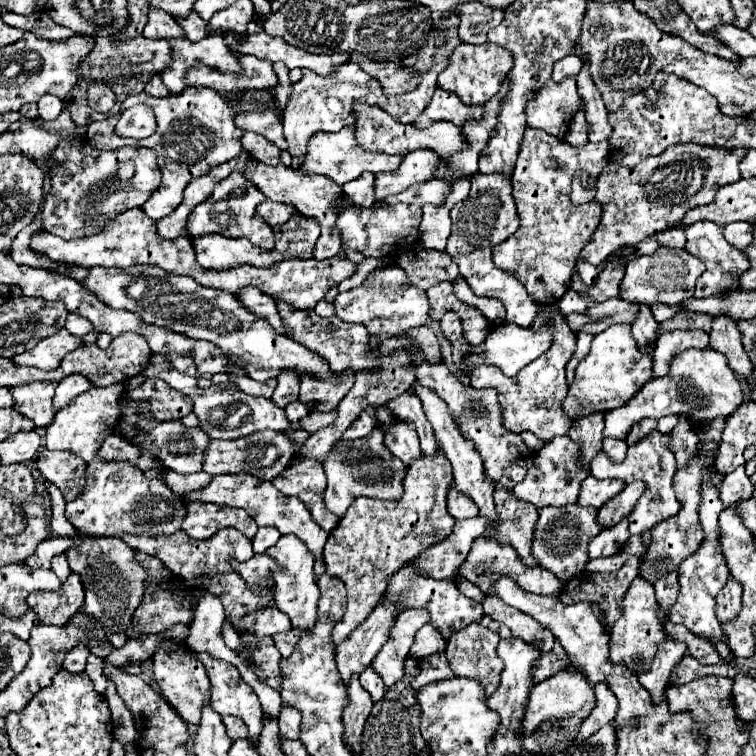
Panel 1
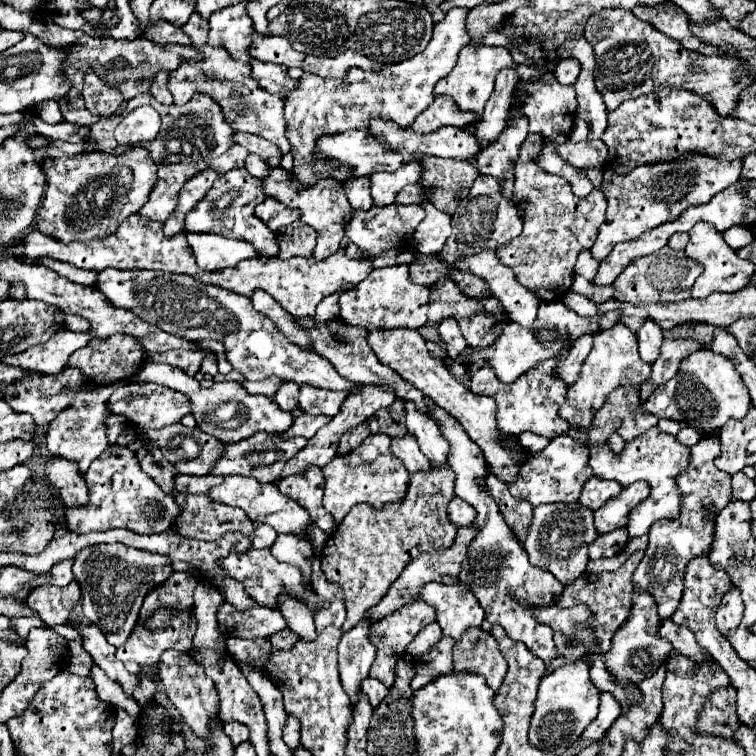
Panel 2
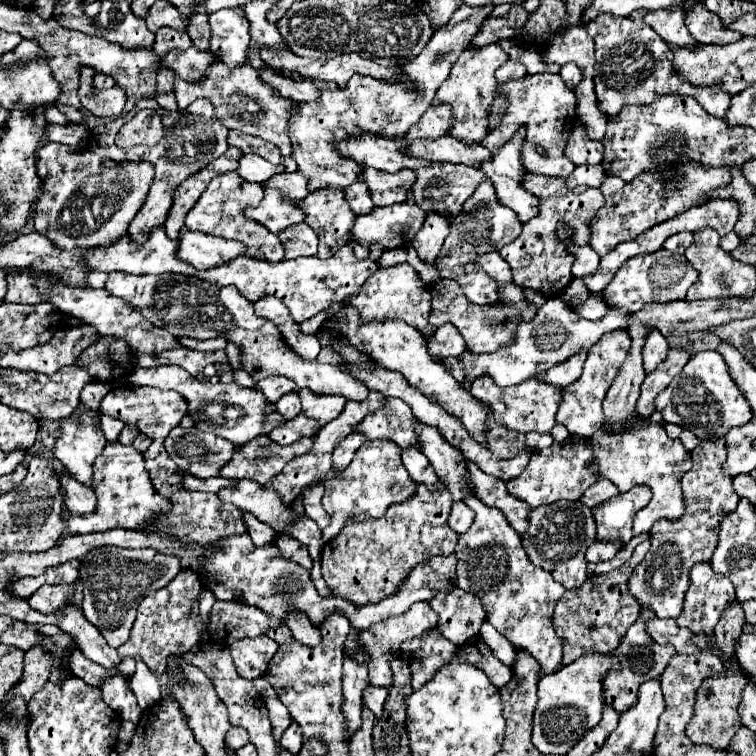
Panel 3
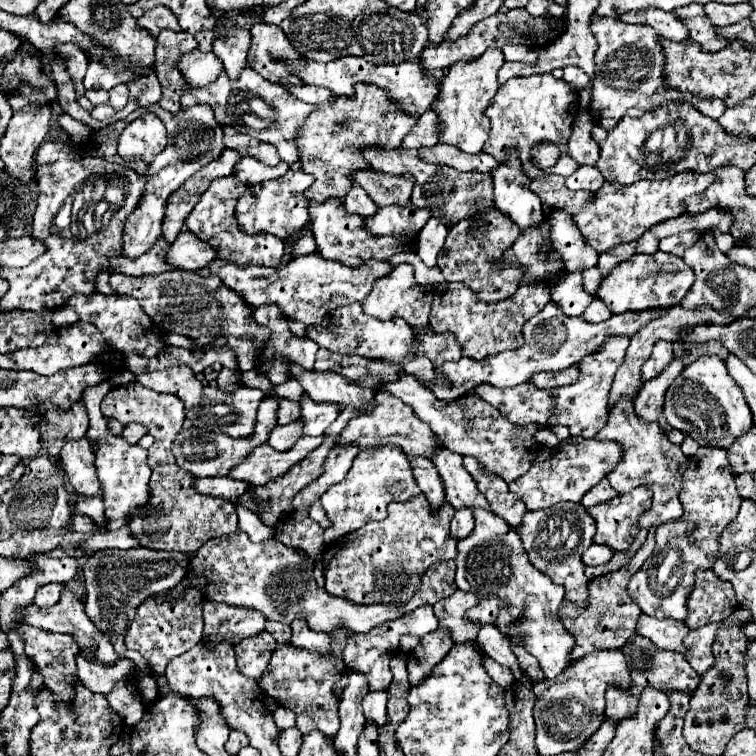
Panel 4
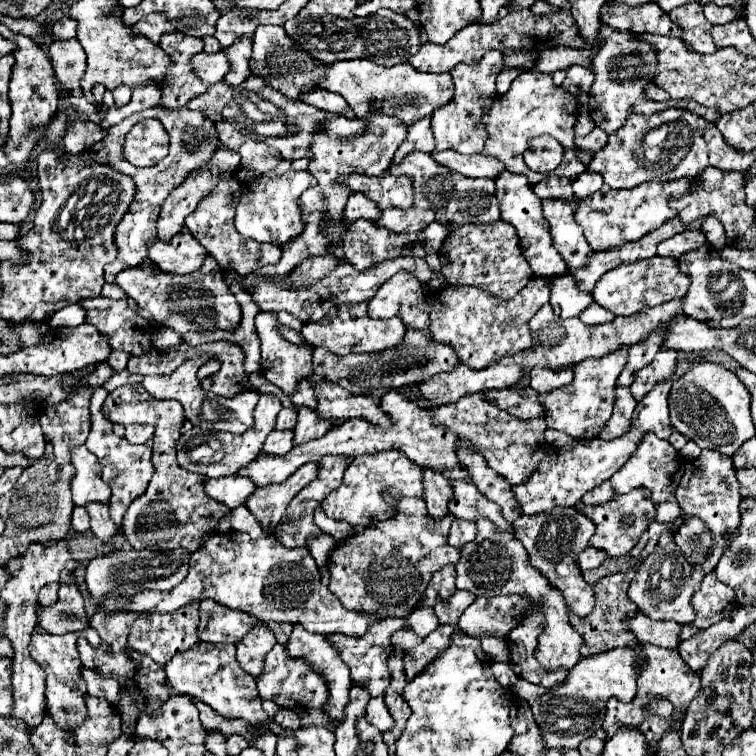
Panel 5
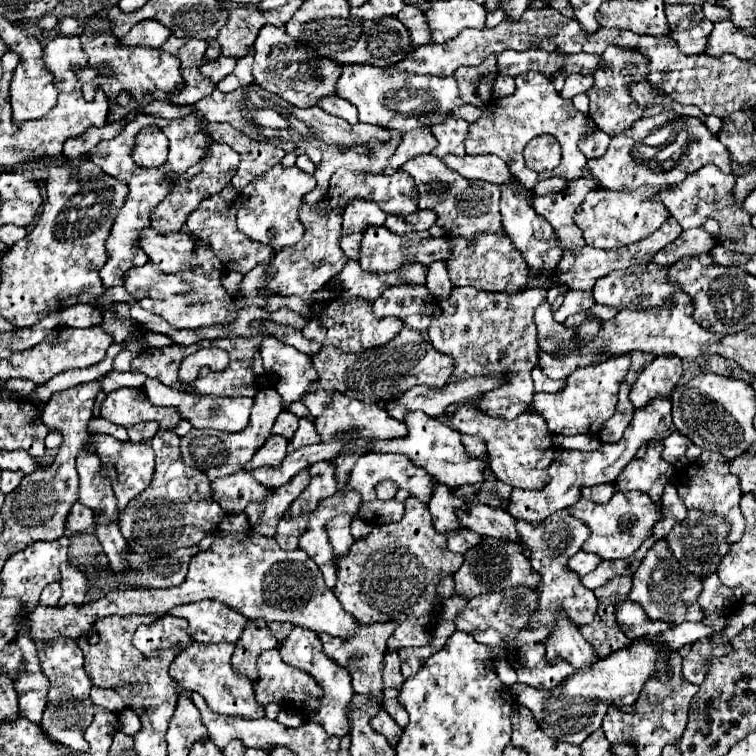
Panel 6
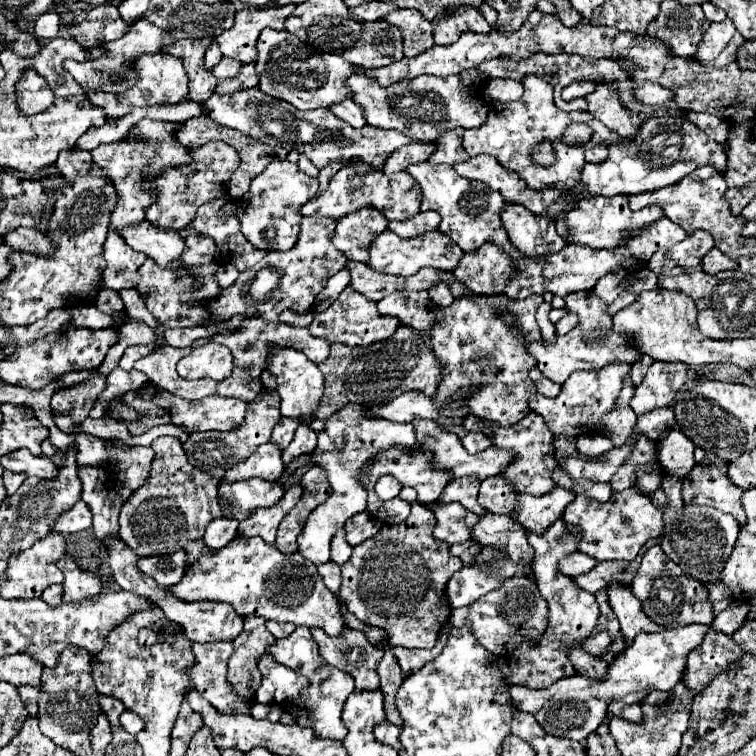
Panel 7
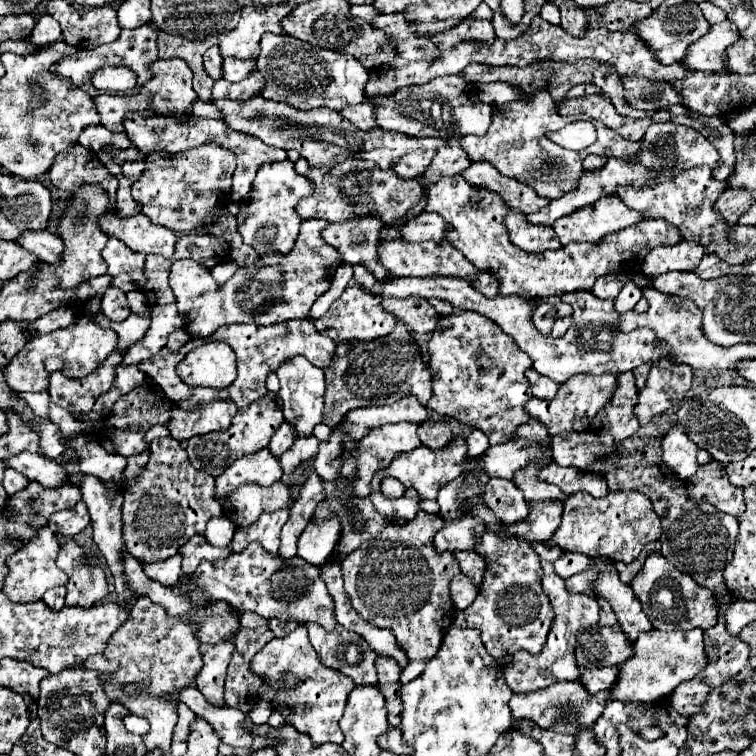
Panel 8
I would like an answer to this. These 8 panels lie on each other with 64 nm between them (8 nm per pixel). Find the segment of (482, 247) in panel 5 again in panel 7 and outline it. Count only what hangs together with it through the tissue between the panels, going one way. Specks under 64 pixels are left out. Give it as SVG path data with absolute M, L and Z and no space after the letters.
M484 242L476 252L464 252L452 276L476 294L502 294L518 276L510 254L494 242Z

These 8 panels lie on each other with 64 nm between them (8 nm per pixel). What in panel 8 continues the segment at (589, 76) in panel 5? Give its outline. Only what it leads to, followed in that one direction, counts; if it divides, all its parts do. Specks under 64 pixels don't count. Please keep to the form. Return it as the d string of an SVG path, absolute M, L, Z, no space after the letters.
M576 84L576 86L572 86L572 88L568 90L566 98L568 98L568 100L572 100L572 98L582 98L582 96L594 94L594 92L596 92L596 88L594 88L592 84Z

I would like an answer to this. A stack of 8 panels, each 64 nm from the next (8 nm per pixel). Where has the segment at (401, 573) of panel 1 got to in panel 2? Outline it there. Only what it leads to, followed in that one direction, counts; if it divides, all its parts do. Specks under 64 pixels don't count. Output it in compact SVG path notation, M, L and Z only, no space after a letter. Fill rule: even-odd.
M428 582L416 600L424 600L436 610L436 622L440 624L444 636L454 640L458 640L470 626L480 626L484 620L484 610L480 608L476 596L462 584L448 586ZM362 620L358 622L350 632L346 632L338 644L338 666L340 666L340 678L344 684L344 690L348 692L352 704L358 700L360 680L368 676L368 670L376 656L376 644L370 640L372 622Z

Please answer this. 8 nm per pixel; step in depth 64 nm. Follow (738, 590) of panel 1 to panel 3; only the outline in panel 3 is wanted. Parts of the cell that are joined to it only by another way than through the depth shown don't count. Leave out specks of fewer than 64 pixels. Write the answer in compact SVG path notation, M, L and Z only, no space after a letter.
M734 600L726 606L724 614L720 616L720 620L714 628L716 644L720 644L720 648L726 654L734 654L734 644L742 632L742 626L744 626L744 610L742 610L742 604L738 600Z

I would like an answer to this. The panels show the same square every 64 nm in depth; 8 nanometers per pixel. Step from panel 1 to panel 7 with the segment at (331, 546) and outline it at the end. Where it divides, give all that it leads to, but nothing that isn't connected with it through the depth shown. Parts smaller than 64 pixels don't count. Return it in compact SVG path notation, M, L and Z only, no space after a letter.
M412 502L410 516L396 526L382 526L380 532L352 550L348 562L342 564L342 586L340 600L346 604L348 612L352 612L360 622L368 626L384 628L390 638L390 646L410 646L410 648L432 648L440 630L440 624L446 624L450 618L450 604L444 596L446 582L454 572L462 568L462 560L450 556L448 544L436 540L432 536L432 528L436 518L426 504Z

